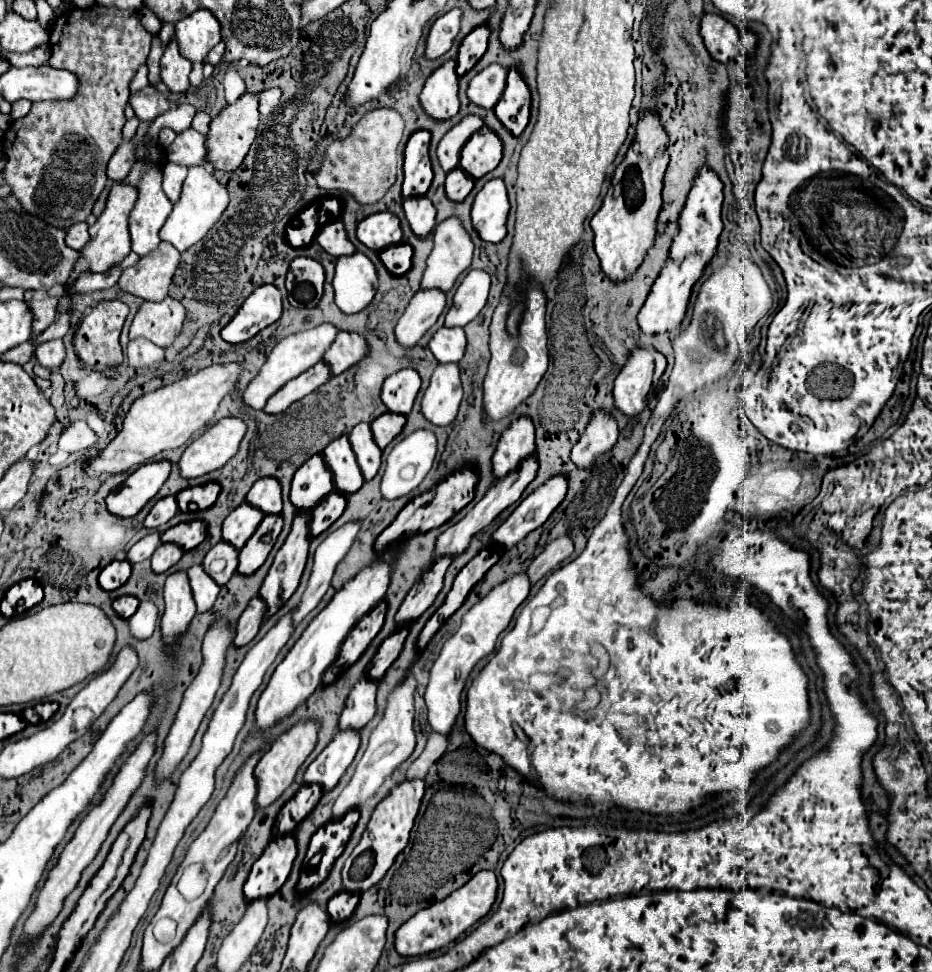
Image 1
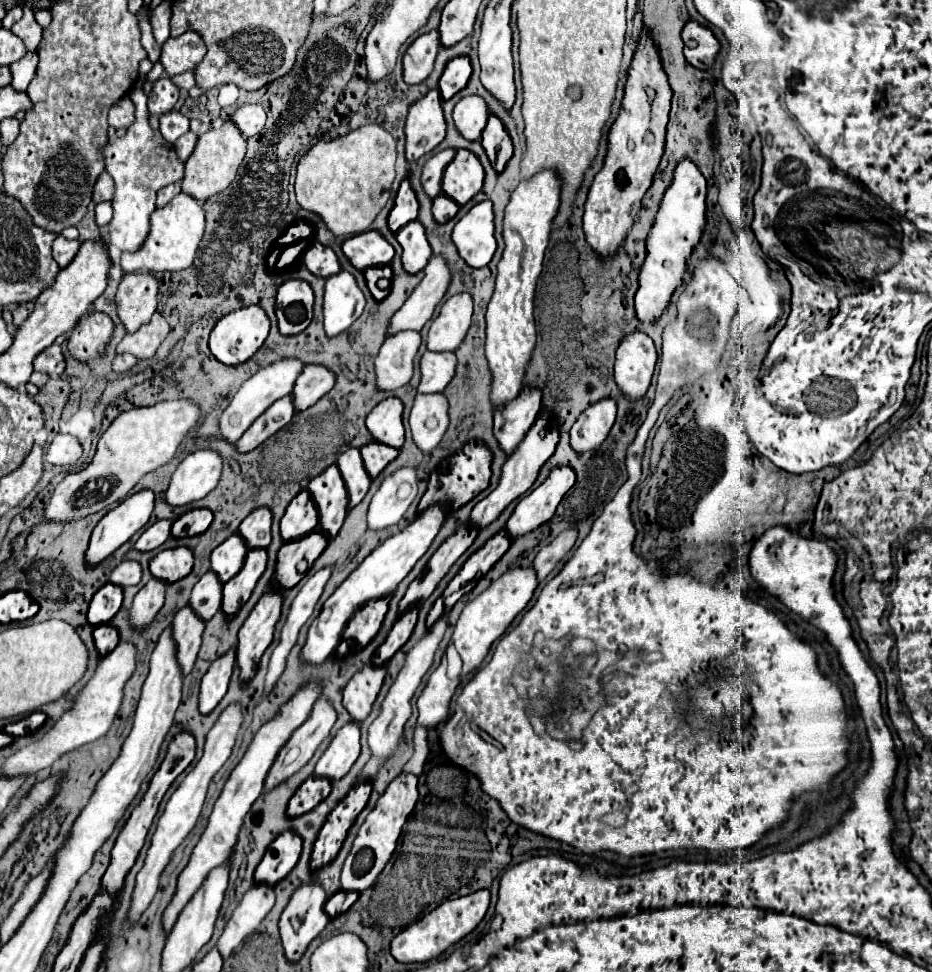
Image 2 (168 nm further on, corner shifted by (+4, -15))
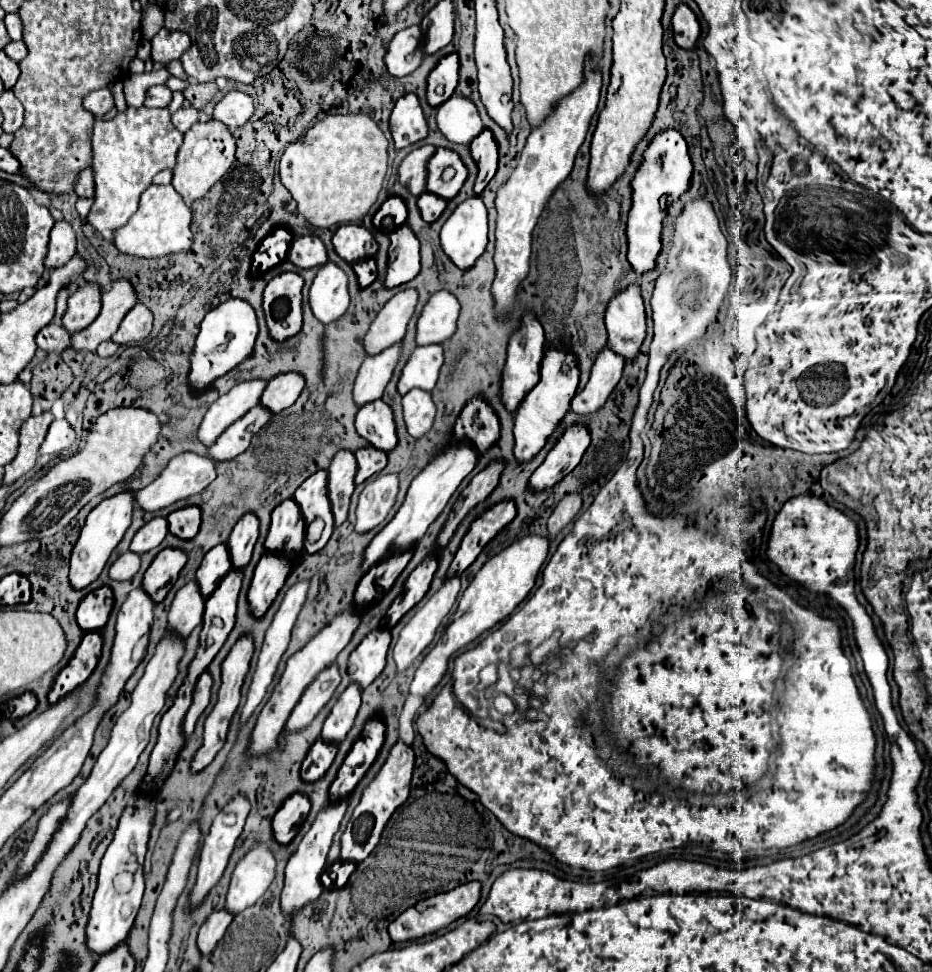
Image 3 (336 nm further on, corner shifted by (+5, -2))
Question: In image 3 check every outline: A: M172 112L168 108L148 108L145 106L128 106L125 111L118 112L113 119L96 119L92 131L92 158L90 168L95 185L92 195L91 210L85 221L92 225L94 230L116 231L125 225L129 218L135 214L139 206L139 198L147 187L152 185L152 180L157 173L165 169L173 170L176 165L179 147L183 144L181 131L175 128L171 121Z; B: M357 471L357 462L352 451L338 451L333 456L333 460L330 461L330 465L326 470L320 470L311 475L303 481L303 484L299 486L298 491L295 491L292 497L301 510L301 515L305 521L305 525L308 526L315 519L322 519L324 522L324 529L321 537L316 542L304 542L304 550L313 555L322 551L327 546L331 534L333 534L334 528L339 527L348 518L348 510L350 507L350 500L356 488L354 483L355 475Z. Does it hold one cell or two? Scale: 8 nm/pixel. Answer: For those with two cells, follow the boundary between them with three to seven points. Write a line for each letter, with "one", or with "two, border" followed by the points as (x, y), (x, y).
A: one
B: two, border (326, 470), (326, 495), (330, 503), (334, 527)

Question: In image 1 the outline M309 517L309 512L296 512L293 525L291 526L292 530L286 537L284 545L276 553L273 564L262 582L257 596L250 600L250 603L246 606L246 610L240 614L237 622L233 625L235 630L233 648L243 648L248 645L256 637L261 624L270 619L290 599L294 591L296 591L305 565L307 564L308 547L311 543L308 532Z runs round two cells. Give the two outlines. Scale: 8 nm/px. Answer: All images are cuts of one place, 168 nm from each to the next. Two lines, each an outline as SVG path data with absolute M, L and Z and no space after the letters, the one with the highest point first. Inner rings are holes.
M296 512L293 525L291 526L292 530L286 537L284 545L276 553L273 564L260 586L257 596L265 604L265 615L262 618L262 622L270 619L290 599L290 596L296 591L298 583L300 583L302 573L307 564L308 547L311 543L308 532L309 517L309 512Z
M258 596L253 597L233 625L235 630L233 648L243 648L256 637L261 624L264 623L262 622L264 615L265 604L259 600Z

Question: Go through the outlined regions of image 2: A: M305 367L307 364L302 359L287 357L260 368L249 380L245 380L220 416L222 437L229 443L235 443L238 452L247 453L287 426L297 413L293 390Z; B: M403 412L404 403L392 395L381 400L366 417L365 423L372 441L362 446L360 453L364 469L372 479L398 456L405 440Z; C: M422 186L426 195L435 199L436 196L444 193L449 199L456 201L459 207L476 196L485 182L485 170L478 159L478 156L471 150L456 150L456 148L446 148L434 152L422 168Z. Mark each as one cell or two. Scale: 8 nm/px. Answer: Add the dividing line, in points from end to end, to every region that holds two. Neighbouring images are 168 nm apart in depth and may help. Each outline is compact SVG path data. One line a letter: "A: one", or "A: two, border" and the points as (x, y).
A: two, border (292, 393), (290, 392), (277, 399), (250, 425), (235, 443)
B: two, border (372, 440), (386, 443), (398, 449)
C: two, border (457, 150), (443, 170), (443, 175), (440, 179), (441, 192)

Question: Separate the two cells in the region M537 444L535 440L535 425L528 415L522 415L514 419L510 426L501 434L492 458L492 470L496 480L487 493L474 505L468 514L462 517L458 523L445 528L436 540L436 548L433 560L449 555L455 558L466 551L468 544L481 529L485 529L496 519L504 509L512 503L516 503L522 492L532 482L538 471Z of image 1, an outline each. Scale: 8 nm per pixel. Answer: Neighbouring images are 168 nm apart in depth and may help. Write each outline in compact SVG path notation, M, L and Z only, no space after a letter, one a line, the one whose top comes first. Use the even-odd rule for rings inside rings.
M528 415L514 419L501 434L492 458L492 470L496 479L513 471L520 461L537 452L535 425Z
M537 452L527 456L525 459L520 461L520 465L505 475L500 479L496 479L492 487L490 487L487 493L474 505L474 508L471 511L468 511L468 514L462 517L458 523L445 528L444 533L441 533L436 540L436 548L433 560L439 560L440 557L449 555L455 558L460 556L461 553L466 551L468 544L473 540L473 536L477 535L481 529L485 529L490 525L494 519L496 519L504 509L508 508L512 503L516 503L522 495L522 492L528 487L530 482L532 482L536 473L538 471L538 458Z

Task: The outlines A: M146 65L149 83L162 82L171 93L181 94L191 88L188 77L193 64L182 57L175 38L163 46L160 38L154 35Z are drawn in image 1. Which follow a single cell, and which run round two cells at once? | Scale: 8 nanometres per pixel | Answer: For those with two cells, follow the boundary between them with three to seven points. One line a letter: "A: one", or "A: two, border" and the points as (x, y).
A: two, border (165, 46), (159, 60), (158, 76), (161, 81)

